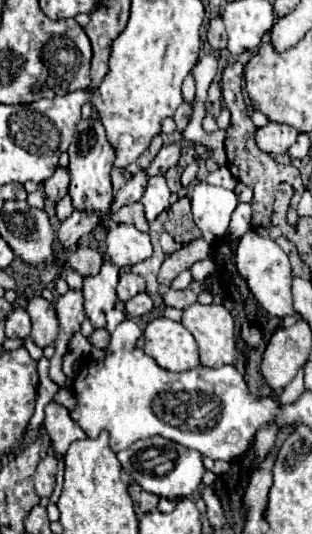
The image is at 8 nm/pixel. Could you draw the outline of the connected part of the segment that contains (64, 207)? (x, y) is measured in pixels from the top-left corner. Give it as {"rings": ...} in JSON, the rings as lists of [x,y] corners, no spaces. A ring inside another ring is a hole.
{"rings":[[[66,194],[66,196],[56,204],[56,216],[58,216],[60,220],[64,220],[64,218],[68,218],[72,212],[74,212],[72,200],[70,200],[70,196]]]}

